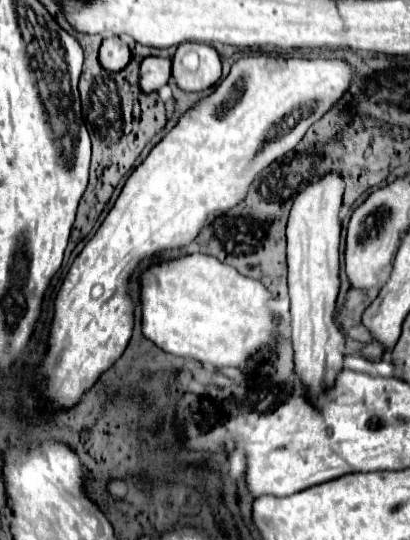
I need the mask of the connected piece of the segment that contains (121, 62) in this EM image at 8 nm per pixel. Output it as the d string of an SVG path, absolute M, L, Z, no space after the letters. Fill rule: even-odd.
M116 37L104 39L100 47L100 65L106 71L122 71L130 63L130 49L122 45Z

